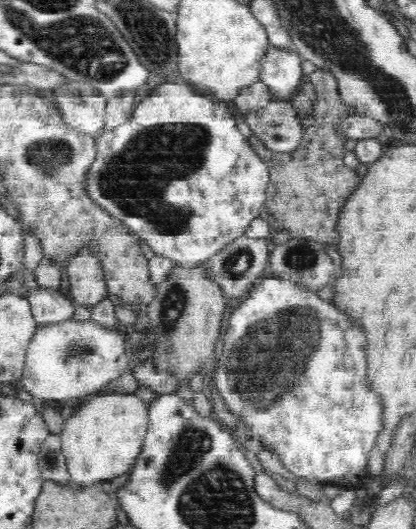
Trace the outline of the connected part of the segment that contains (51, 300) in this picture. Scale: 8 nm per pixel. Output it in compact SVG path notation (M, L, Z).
M38 289L27 296L36 327L72 320L74 303L60 292Z

